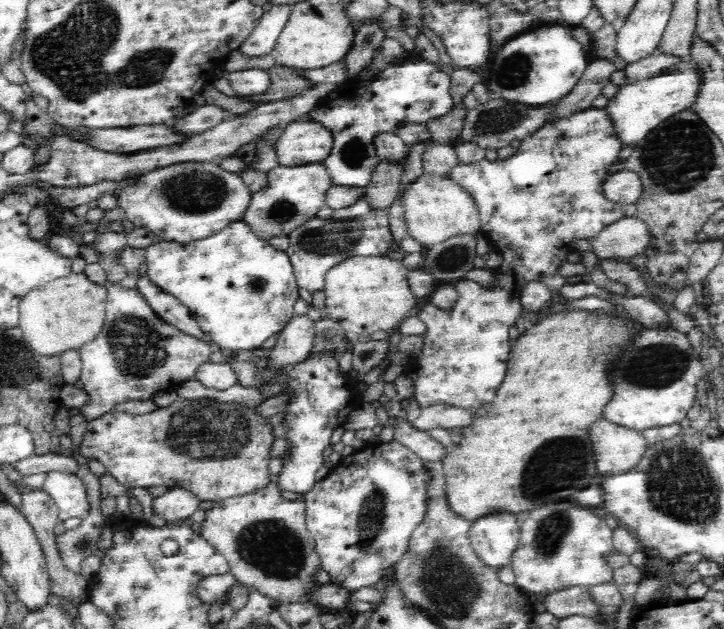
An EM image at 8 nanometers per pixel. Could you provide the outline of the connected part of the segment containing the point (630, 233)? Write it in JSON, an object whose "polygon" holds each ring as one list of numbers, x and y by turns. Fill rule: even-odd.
{"polygon":[[622,217,588,239,589,250,599,259,630,258,644,252,646,243,644,223,635,217]]}

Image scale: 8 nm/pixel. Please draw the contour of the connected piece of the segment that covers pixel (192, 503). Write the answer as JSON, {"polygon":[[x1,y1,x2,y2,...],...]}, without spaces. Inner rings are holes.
{"polygon":[[172,487,153,500,153,508,164,518,167,524,181,523,190,517,201,500,189,490]]}

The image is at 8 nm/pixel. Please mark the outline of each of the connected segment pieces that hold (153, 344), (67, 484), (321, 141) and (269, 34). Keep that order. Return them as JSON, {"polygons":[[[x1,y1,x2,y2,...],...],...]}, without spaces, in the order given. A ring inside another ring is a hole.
{"polygons":[[[116,284,107,288,105,321,101,331,78,351,83,361,78,381,88,394,88,402,79,409,86,424,90,424,112,411,115,404,152,399,159,390,176,388,192,379,198,366,209,362,215,350,210,341,161,319,136,289]],[[45,473,42,490,56,501,58,511,56,522,62,524,70,516,83,518,88,510,83,482,74,473]],[[295,121,282,127,273,142,276,160,280,166,302,166,314,162,322,162,332,148,332,135,322,126,307,121]],[[273,5,266,11,252,36,240,46,239,53,248,58,267,53,275,45,280,31,288,22,292,7,293,5]]]}

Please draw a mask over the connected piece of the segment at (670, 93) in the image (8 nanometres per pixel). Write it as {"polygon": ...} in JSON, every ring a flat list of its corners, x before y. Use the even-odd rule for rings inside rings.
{"polygon":[[686,59,682,66,678,66,678,70,656,78,634,80,621,86,620,90,608,99,603,110,622,148,636,146,652,129,659,126,660,122,664,122,685,107,693,106,698,94,698,84,700,80,695,68]]}

